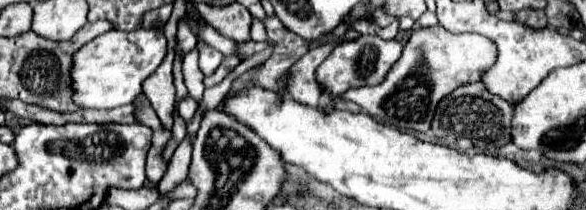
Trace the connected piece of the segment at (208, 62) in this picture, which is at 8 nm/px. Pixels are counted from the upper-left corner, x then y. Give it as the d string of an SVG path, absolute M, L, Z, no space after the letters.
M199 42L199 52L201 52L201 56L199 56L199 68L201 68L201 72L205 76L211 76L217 70L217 66L221 64L223 54L217 52L215 48L211 48L205 42Z

